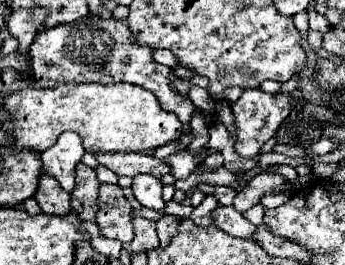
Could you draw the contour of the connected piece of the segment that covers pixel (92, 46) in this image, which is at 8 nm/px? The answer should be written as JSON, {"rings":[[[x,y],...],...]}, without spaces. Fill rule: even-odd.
{"rings":[[[84,17],[70,25],[58,25],[52,29],[42,29],[30,47],[32,75],[36,87],[54,87],[56,83],[132,83],[150,89],[162,103],[162,109],[178,115],[182,123],[190,123],[194,105],[188,97],[168,87],[172,79],[170,67],[152,61],[152,49],[140,47],[130,41],[130,29],[126,19],[100,19]]]}

